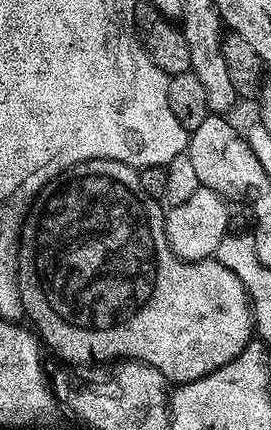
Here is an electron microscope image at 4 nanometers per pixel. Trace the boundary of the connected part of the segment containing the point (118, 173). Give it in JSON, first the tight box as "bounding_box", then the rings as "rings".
{"bounding_box":[17,160,255,383],"rings":[[[115,160],[80,162],[78,166],[64,170],[58,178],[53,178],[33,199],[25,222],[21,225],[21,240],[17,244],[17,283],[24,317],[33,321],[32,329],[39,335],[40,341],[48,349],[50,346],[63,361],[70,362],[73,366],[89,366],[92,362],[116,363],[118,360],[132,360],[153,367],[170,383],[194,382],[223,368],[223,364],[235,360],[235,356],[243,352],[243,348],[255,334],[254,312],[251,309],[249,293],[237,279],[235,272],[228,270],[216,257],[204,258],[198,262],[184,262],[177,257],[169,247],[165,235],[165,214],[162,207],[143,192],[141,175],[137,170]]]}

